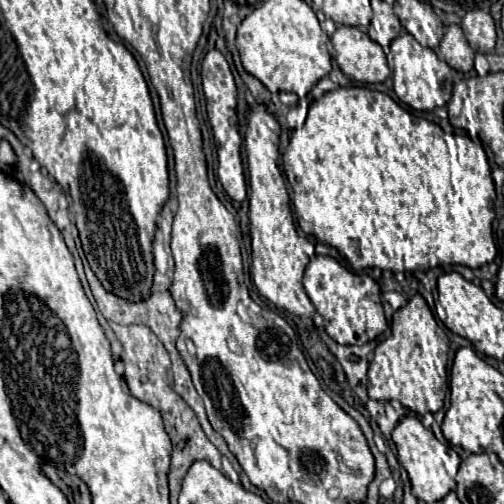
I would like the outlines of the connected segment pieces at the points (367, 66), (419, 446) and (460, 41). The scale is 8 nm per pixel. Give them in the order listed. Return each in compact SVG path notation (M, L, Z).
M337 27L331 43L335 49L335 59L345 75L361 83L381 83L389 77L391 71L381 45L357 27Z
M417 417L401 419L393 429L393 441L397 445L399 463L405 467L409 475L411 493L417 499L425 503L433 503L443 499L449 491L455 491L455 475L461 464L459 455L448 444L439 443L433 431L423 427L423 423Z
M459 25L447 27L447 31L445 31L445 35L443 35L443 39L441 39L435 52L441 60L449 63L457 71L469 73L473 69L475 51L465 41L465 35L463 35Z

